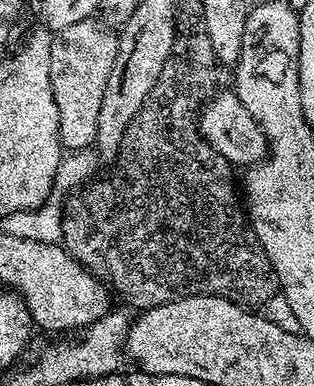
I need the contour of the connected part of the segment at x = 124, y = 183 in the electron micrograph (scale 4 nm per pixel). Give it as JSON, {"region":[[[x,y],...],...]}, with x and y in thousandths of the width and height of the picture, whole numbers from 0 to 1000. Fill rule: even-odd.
{"region":[[[624,60],[602,75],[576,73],[561,88],[561,109],[548,124],[541,153],[529,153],[529,174],[516,174],[516,194],[503,194],[503,215],[490,215],[478,246],[465,246],[465,267],[452,267],[452,288],[439,288],[439,298],[420,311],[401,350],[389,360],[382,402],[363,420],[369,448],[350,451],[334,469],[296,466],[277,484],[258,487],[239,505],[220,508],[201,531],[194,609],[204,642],[258,687],[296,702],[315,702],[322,710],[344,707],[347,720],[341,718],[341,725],[360,741],[369,736],[382,746],[385,764],[427,798],[439,801],[436,806],[487,801],[506,790],[541,785],[554,775],[580,775],[605,764],[682,764],[685,769],[732,775],[748,790],[841,795],[892,746],[892,728],[879,720],[873,692],[860,681],[847,650],[828,637],[815,601],[803,596],[783,560],[783,541],[771,528],[768,503],[758,497],[758,469],[739,461],[739,446],[745,446],[739,420],[723,417],[666,365],[653,365],[637,350],[631,295],[653,264],[685,251],[694,238],[688,179],[694,181],[694,161],[682,142],[682,122],[669,111],[669,91],[656,91],[646,62]]]}

